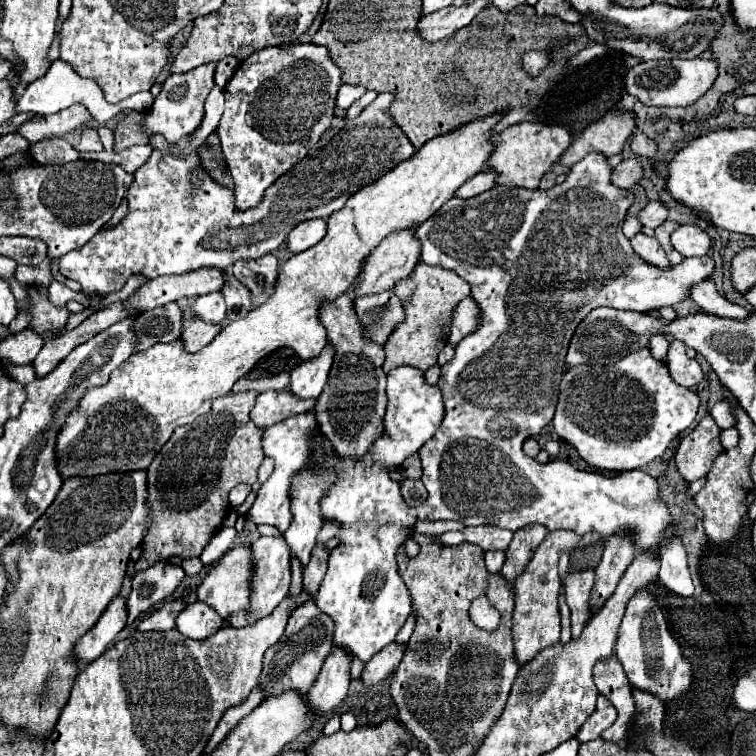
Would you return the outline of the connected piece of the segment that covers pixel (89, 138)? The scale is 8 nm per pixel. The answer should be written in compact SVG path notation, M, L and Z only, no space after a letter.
M93 128L83 130L83 134L81 134L81 142L79 142L77 150L79 150L79 152L101 152L103 146L101 146L101 140L99 140L97 130L93 130Z

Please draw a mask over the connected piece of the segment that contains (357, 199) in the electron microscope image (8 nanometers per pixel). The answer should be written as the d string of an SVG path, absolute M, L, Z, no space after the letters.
M507 112L487 114L475 122L467 122L447 134L435 136L429 142L425 142L417 152L415 158L407 158L407 162L401 162L395 166L395 170L389 170L383 174L383 178L371 182L371 186L363 186L359 194L353 194L343 210L337 210L327 220L327 234L325 238L315 244L313 248L307 248L295 256L291 256L277 278L277 286L273 288L271 298L249 312L247 318L233 320L225 324L225 328L217 334L213 342L209 342L199 352L187 352L183 350L183 342L175 340L169 344L151 346L149 350L135 352L131 358L127 358L117 370L111 372L111 378L103 386L95 386L83 394L77 408L65 418L57 440L55 440L55 454L57 454L57 466L63 480L73 476L97 476L97 474L111 474L111 472L129 472L129 470L143 470L151 464L151 460L159 454L163 444L171 438L173 430L185 424L191 424L195 418L207 414L211 410L211 402L227 392L231 392L233 384L245 376L257 360L267 356L269 352L277 348L293 348L301 360L309 360L313 356L319 356L323 346L327 344L325 328L319 322L319 306L325 300L335 300L341 296L347 288L351 288L355 276L361 270L363 258L375 250L375 246L391 232L419 226L427 218L431 218L449 198L455 196L455 190L463 186L469 178L485 170L487 158L491 156L491 136L495 136L493 128L499 124L499 120Z

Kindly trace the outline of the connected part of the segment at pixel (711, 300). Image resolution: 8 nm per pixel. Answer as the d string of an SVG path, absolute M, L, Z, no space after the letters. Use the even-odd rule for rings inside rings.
M711 282L697 284L695 290L691 290L691 300L695 300L697 306L705 314L715 314L719 318L731 318L731 320L749 318L749 310L745 310L743 306L739 306L735 302L729 302L723 294L719 294L715 284L711 284Z

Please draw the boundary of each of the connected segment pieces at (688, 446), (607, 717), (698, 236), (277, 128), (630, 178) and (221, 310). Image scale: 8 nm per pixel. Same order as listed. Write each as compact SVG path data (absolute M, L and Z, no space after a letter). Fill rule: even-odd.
M705 416L693 430L687 434L675 454L675 462L679 468L679 474L687 482L695 482L701 476L709 474L713 460L723 452L723 446L719 442L719 426L715 424L713 416Z
M599 694L595 712L587 718L587 722L577 732L579 742L591 742L591 740L599 738L601 732L615 722L615 718L617 718L615 706L611 706L611 702L607 698L603 698L603 694Z
M681 224L671 234L671 244L681 256L705 256L711 248L711 238L697 224Z
M313 42L293 44L289 48L265 48L239 64L225 86L225 112L217 126L221 150L235 180L235 206L239 210L257 206L263 192L293 164L303 160L309 148L317 144L335 116L337 92L343 86L341 76L343 72L335 66L335 62L331 62L327 48L315 46Z
M629 158L629 160L623 160L619 166L615 166L611 180L619 188L631 188L643 176L645 176L645 172L643 172L641 160L639 158Z
M213 292L213 294L205 294L199 296L193 306L191 312L199 318L203 318L205 322L213 322L213 324L221 324L225 320L225 302L223 302L223 294L221 292Z

